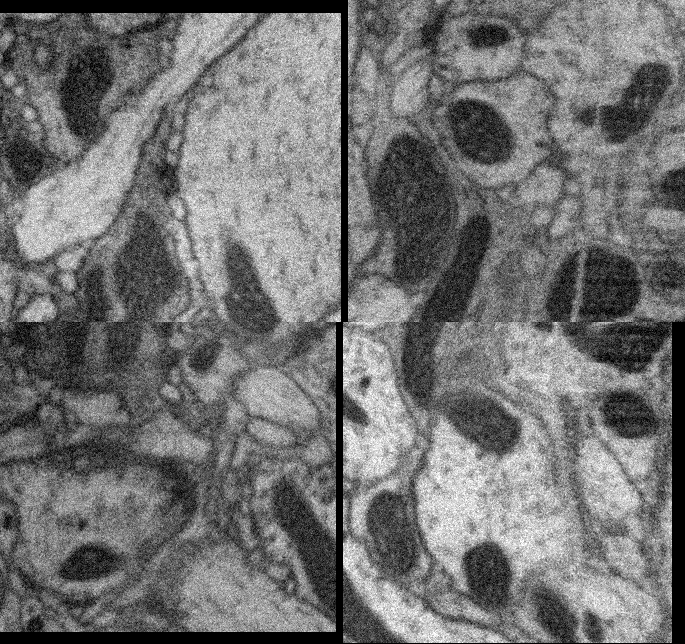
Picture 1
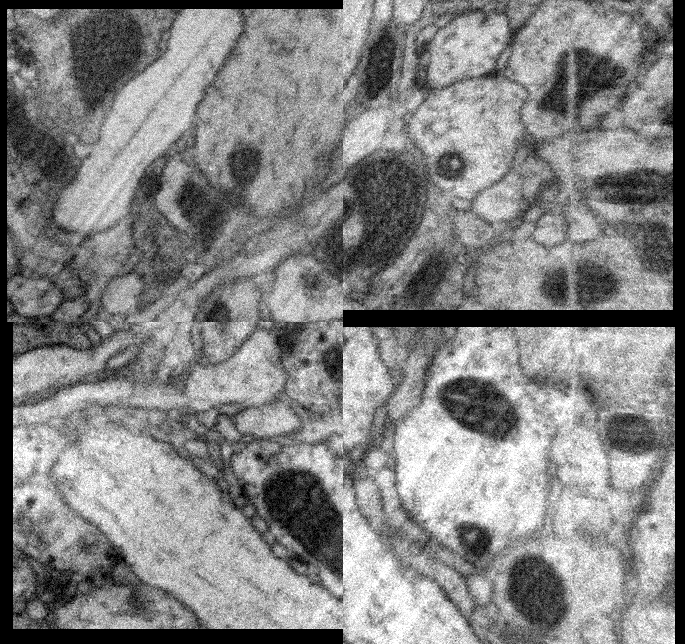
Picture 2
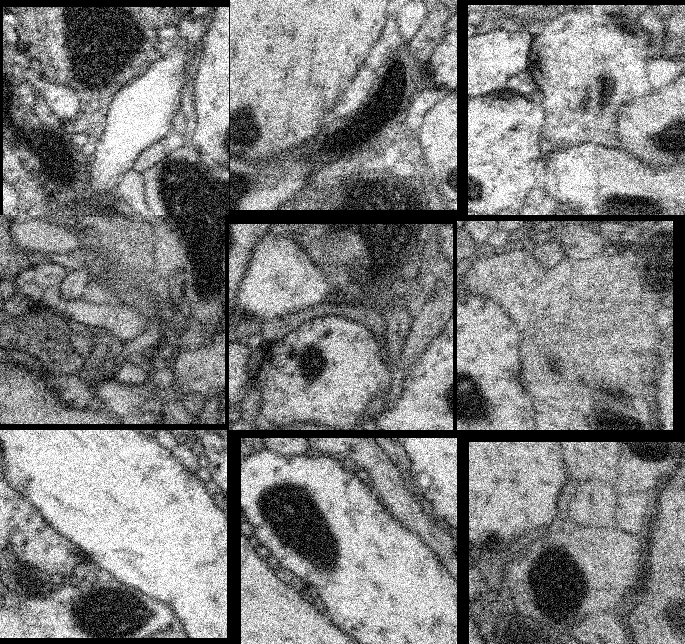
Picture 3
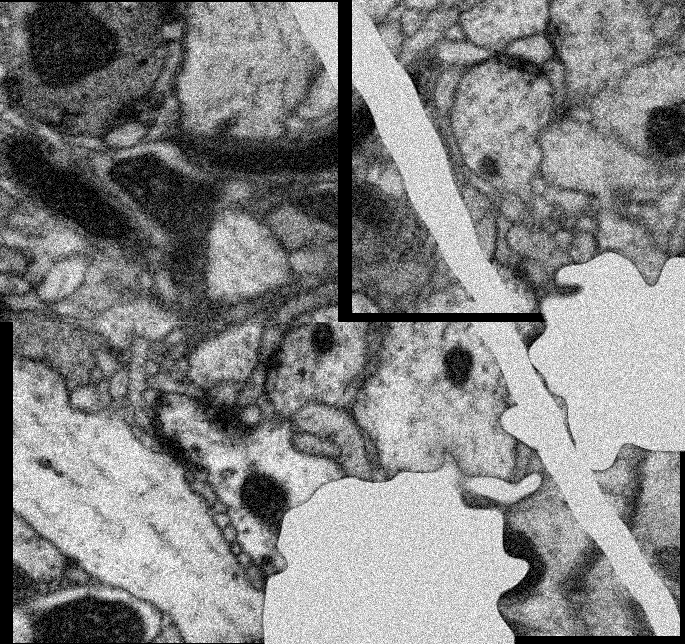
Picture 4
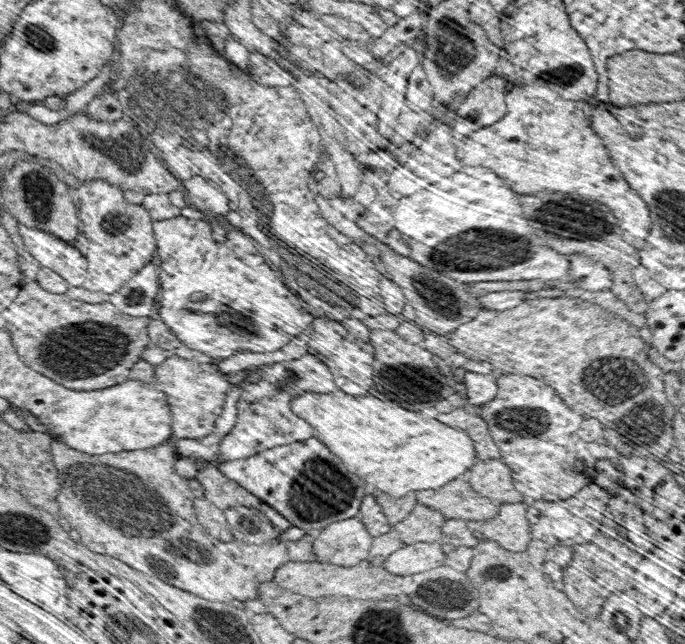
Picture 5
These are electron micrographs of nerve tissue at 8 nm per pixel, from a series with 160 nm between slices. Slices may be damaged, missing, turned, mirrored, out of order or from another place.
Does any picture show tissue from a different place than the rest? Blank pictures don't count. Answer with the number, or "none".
5

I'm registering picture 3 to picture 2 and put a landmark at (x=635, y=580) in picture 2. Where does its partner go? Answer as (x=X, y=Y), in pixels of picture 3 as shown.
(x=656, y=588)

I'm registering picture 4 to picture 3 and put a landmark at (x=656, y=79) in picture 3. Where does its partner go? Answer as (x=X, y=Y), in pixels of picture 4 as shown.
(x=672, y=49)

